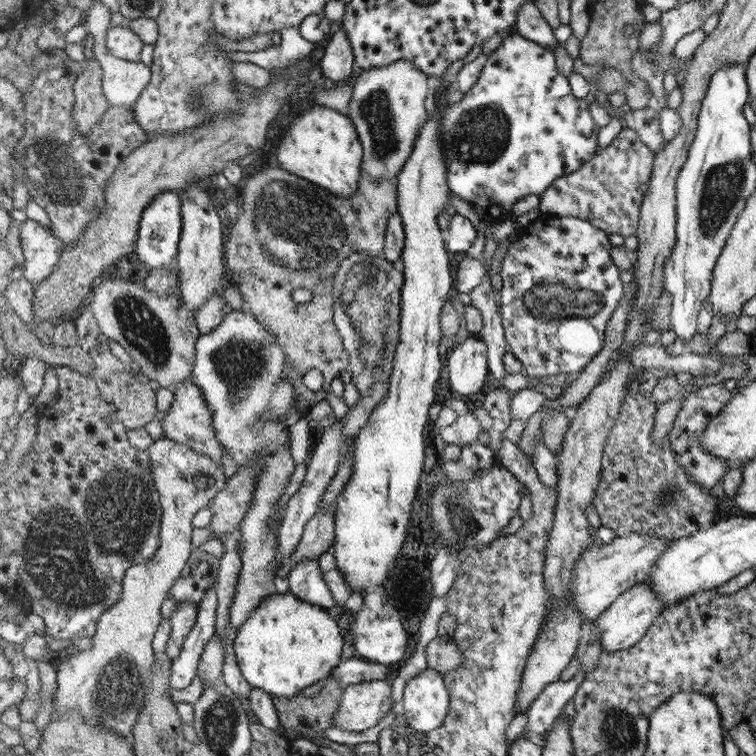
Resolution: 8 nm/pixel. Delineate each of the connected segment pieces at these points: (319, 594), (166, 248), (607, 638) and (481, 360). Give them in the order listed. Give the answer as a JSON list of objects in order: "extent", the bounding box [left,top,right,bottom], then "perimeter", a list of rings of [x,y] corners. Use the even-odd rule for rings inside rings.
[{"extent":[288,556,337,611],"perimeter":[[[318,556],[317,558],[305,558],[301,562],[297,562],[290,570],[288,580],[288,592],[296,598],[314,606],[321,606],[332,611],[337,610],[329,586],[323,579]]]},{"extent":[137,191,184,271],"perimeter":[[[174,191],[159,194],[152,205],[146,210],[140,230],[137,254],[139,260],[145,264],[147,271],[154,268],[177,268],[179,250],[184,231],[183,196]]]},{"extent":[595,583,663,653],"perimeter":[[[637,583],[625,593],[622,593],[595,620],[595,627],[600,629],[602,651],[613,653],[614,651],[634,646],[643,638],[650,625],[661,615],[662,611],[663,606],[661,605],[661,600],[657,597],[657,592],[646,583]]]},{"extent":[446,335,489,396],"perimeter":[[[478,335],[469,336],[458,345],[446,364],[451,389],[462,396],[482,393],[484,379],[489,373],[486,344]]]}]

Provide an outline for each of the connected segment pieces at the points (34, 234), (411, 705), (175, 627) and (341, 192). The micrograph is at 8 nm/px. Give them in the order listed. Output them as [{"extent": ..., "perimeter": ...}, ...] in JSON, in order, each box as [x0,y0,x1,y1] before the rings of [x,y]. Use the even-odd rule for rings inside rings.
[{"extent":[21,220,63,285],"perimeter":[[[36,220],[22,224],[21,241],[27,258],[24,276],[33,284],[41,285],[56,271],[63,256],[60,240],[52,234],[51,226],[44,226]]]},{"extent":[402,668,449,733],"perimeter":[[[427,668],[404,684],[402,706],[410,727],[430,733],[442,726],[449,713],[449,688],[444,674]]]},{"extent":[166,602,199,659],"perimeter":[[[180,602],[174,610],[174,615],[171,617],[172,634],[167,643],[166,653],[174,659],[177,659],[183,653],[183,646],[186,639],[193,632],[197,625],[199,617],[199,603]]]},{"extent":[276,105,364,198],"perimeter":[[[312,105],[306,113],[298,115],[290,123],[290,129],[282,132],[282,139],[276,149],[276,160],[282,170],[313,182],[338,198],[357,196],[363,177],[361,161],[364,157],[364,147],[357,129],[349,117],[340,111]]]}]

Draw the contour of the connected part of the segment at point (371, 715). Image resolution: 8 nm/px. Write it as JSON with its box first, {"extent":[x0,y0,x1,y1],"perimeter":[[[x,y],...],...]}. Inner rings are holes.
{"extent":[334,680,392,732],"perimeter":[[[383,680],[348,685],[340,697],[334,715],[334,727],[350,732],[364,732],[375,727],[392,710],[392,690]]]}

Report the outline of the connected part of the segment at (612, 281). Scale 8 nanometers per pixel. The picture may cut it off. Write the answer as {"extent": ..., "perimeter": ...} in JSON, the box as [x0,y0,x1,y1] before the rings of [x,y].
{"extent":[500,216,624,377],"perimeter":[[[552,216],[551,219],[538,219],[532,221],[528,226],[521,229],[518,239],[510,244],[508,252],[502,261],[502,270],[500,276],[502,277],[502,288],[500,288],[500,308],[501,323],[505,332],[505,340],[508,344],[508,351],[514,353],[514,357],[522,363],[523,371],[526,374],[534,377],[551,377],[562,374],[576,374],[580,373],[586,368],[598,353],[605,347],[604,328],[607,328],[606,322],[609,322],[613,312],[617,309],[620,303],[620,298],[624,294],[624,284],[620,282],[620,272],[618,272],[617,265],[613,262],[612,244],[610,243],[608,233],[606,230],[600,230],[594,227],[592,223],[588,223],[585,219],[578,219],[575,217],[561,217]]]}

